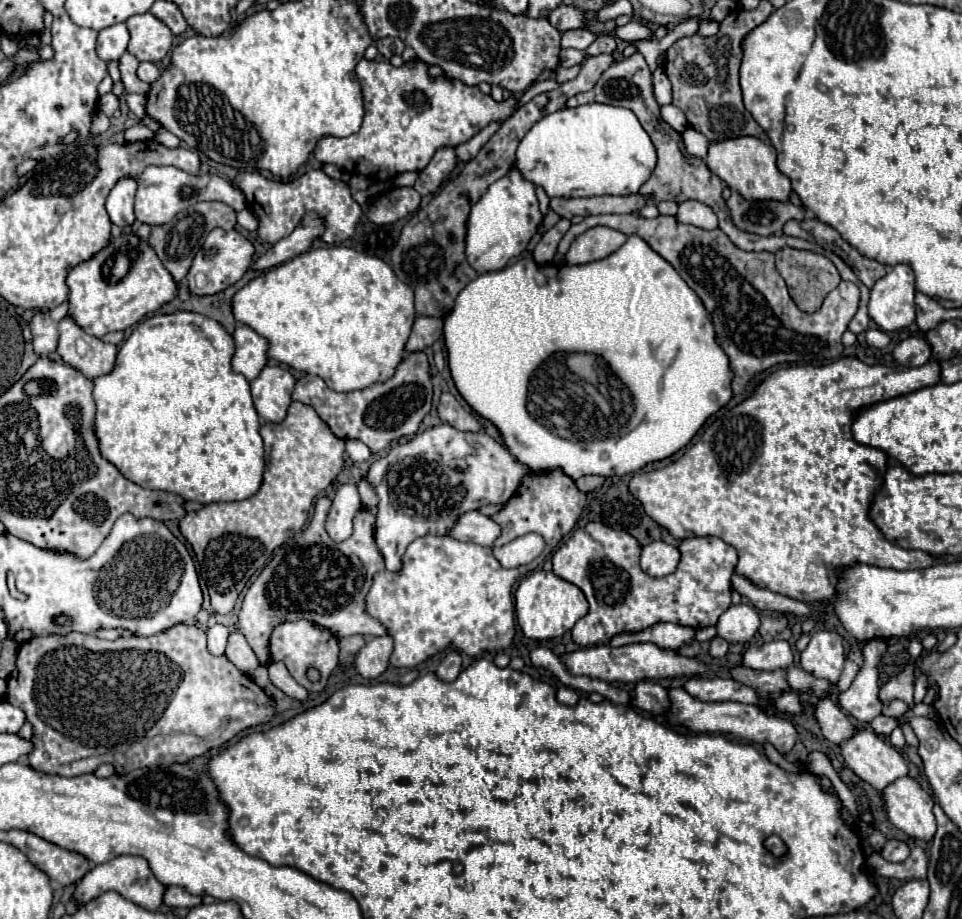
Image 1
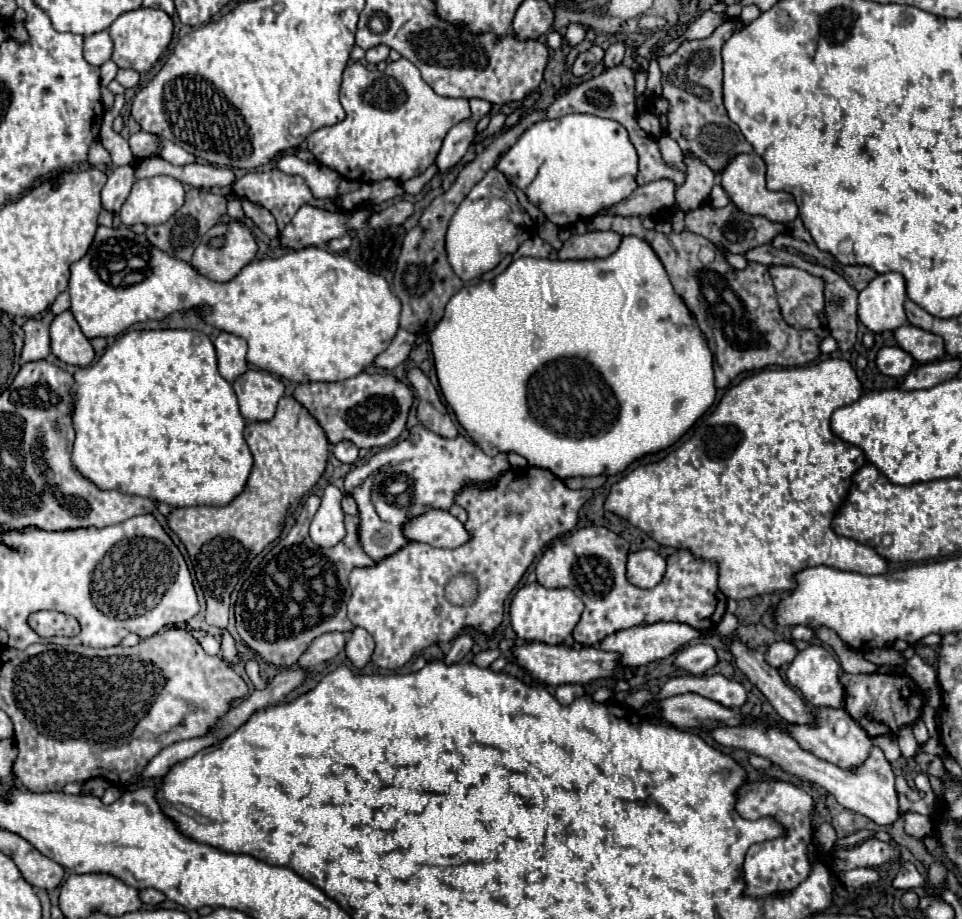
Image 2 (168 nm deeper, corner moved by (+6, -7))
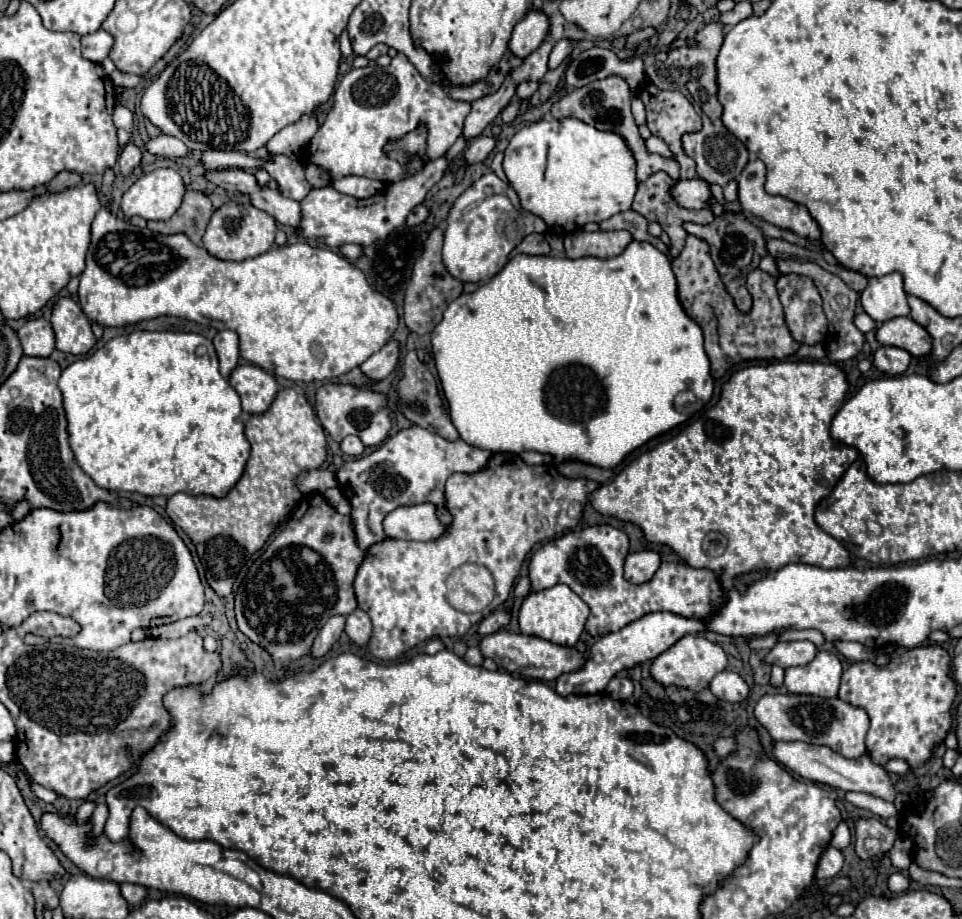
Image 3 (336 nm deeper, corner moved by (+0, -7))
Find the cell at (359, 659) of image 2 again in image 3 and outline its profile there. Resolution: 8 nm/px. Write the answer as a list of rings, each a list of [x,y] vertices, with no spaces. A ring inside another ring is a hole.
[[[356,608],[354,612],[350,612],[350,616],[346,616],[346,634],[350,636],[350,640],[354,640],[356,644],[364,646],[370,640],[372,634],[372,622],[368,618],[366,612],[362,612],[360,608]]]

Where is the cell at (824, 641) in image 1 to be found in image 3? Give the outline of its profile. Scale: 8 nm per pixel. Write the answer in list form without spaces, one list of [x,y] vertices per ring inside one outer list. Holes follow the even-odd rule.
[[[820,650],[810,664],[786,668],[784,686],[792,694],[834,698],[838,694],[840,676],[842,676],[840,660],[832,652]]]

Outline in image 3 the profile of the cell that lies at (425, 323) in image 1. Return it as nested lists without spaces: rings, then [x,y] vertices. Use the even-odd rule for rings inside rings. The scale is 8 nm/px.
[[[390,340],[382,350],[378,350],[376,354],[372,354],[362,366],[362,374],[368,376],[372,382],[380,382],[384,380],[398,364],[398,342]]]

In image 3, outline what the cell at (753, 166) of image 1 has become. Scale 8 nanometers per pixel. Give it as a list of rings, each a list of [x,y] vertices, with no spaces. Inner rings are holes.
[[[754,158],[746,164],[740,180],[738,180],[738,200],[742,204],[742,210],[748,212],[748,214],[754,214],[778,228],[784,228],[784,230],[790,230],[802,238],[808,238],[810,242],[818,242],[820,240],[820,228],[818,228],[818,222],[810,216],[808,208],[802,206],[802,204],[796,204],[788,198],[774,198],[770,196],[766,190],[764,190],[764,182],[766,182],[766,166],[762,160]]]

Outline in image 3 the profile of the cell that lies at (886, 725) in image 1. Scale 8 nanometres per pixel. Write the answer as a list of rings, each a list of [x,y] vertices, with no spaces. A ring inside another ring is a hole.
[[[776,742],[774,756],[780,764],[788,766],[796,774],[800,774],[802,778],[812,780],[812,782],[822,782],[822,784],[828,784],[832,788],[842,788],[846,792],[848,790],[870,792],[882,800],[886,800],[886,796],[896,794],[886,770],[882,766],[874,764],[866,754],[856,758],[856,760],[848,760],[848,758],[840,756],[838,752],[830,750],[828,746],[814,746],[814,744],[806,744],[806,742]]]

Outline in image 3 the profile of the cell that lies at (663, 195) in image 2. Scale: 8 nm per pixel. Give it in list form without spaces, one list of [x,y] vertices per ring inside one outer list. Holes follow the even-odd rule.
[[[692,178],[692,180],[680,180],[674,188],[672,194],[676,198],[676,202],[684,208],[692,208],[692,210],[702,210],[702,208],[710,208],[710,198],[712,198],[712,190],[710,184],[702,178]]]

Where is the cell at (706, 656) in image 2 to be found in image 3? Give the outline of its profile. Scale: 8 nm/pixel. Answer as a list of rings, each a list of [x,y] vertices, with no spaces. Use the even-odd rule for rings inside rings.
[[[694,634],[682,636],[676,644],[672,644],[666,652],[662,652],[650,662],[650,674],[658,684],[688,688],[694,692],[708,688],[710,680],[724,668],[726,668],[726,652],[718,644],[708,642],[706,638]]]

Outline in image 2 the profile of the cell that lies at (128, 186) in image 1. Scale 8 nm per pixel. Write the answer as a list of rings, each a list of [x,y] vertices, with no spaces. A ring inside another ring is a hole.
[[[118,166],[110,176],[108,182],[102,188],[102,208],[116,214],[120,212],[124,200],[128,198],[128,192],[134,184],[134,168],[132,166]]]

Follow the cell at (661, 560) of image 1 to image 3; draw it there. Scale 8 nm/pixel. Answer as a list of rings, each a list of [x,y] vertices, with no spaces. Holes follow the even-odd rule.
[[[644,550],[644,552],[628,554],[624,564],[624,578],[632,584],[648,582],[658,570],[658,566],[660,566],[660,556],[656,552]]]

